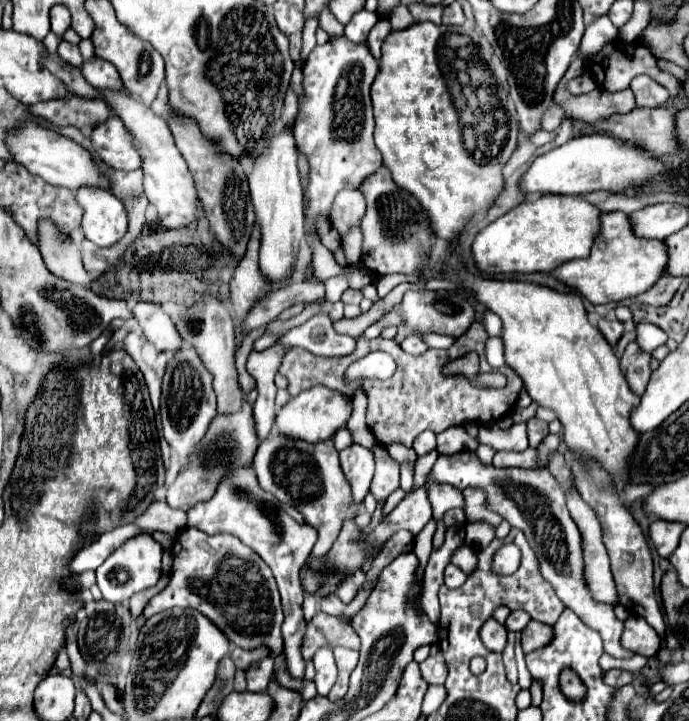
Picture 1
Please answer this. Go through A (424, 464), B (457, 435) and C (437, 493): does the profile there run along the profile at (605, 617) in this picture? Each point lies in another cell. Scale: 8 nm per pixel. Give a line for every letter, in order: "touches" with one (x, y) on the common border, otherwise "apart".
A: touches (432, 468)
B: touches (458, 452)
C: touches (446, 483)

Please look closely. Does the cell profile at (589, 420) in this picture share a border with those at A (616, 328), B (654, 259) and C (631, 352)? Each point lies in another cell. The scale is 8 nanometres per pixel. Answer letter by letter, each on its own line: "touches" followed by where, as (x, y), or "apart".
A: touches (603, 335)
B: touches (576, 293)
C: touches (626, 378)

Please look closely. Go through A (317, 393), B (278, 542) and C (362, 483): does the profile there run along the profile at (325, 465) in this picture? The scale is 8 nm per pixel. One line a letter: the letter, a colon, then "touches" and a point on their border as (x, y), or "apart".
A: touches (299, 439)
B: touches (265, 489)
C: touches (346, 479)

